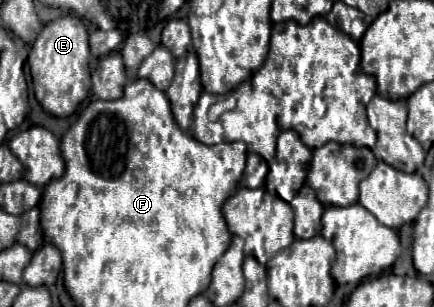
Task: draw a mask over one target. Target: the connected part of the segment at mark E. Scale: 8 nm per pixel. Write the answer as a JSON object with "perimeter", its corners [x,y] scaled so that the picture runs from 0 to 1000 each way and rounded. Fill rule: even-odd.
{"perimeter":[[[143,52],[124,72],[111,72],[92,117],[83,124],[65,208],[74,241],[74,274],[83,248],[83,319],[97,339],[97,352],[134,384],[161,378],[180,339],[203,313],[207,300],[207,228],[205,228],[205,137],[203,98],[175,52]]]}

